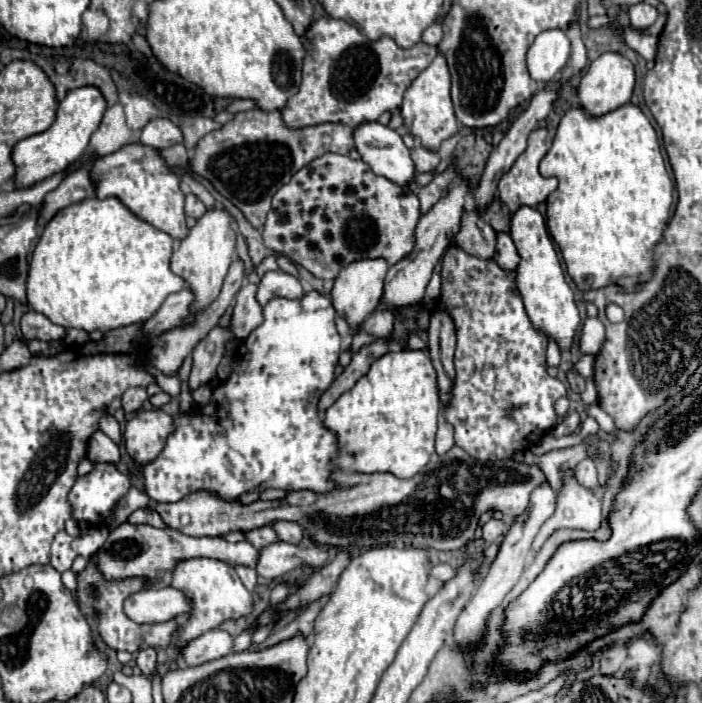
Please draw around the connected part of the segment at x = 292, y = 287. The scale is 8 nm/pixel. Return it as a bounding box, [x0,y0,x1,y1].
[256,271,306,305]

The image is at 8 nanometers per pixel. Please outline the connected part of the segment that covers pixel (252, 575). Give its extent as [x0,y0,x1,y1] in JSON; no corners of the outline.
[236,567,258,591]

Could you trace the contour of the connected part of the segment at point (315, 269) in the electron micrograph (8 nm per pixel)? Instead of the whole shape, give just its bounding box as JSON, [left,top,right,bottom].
[262,153,420,279]

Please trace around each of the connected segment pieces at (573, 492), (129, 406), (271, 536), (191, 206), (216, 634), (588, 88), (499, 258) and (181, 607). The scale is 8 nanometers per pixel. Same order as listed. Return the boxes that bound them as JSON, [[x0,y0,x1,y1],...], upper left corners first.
[[532,475,602,555],[122,387,148,413],[246,527,278,549],[184,193,206,219],[182,629,234,665],[578,53,634,117],[494,233,520,269],[124,585,190,625]]

